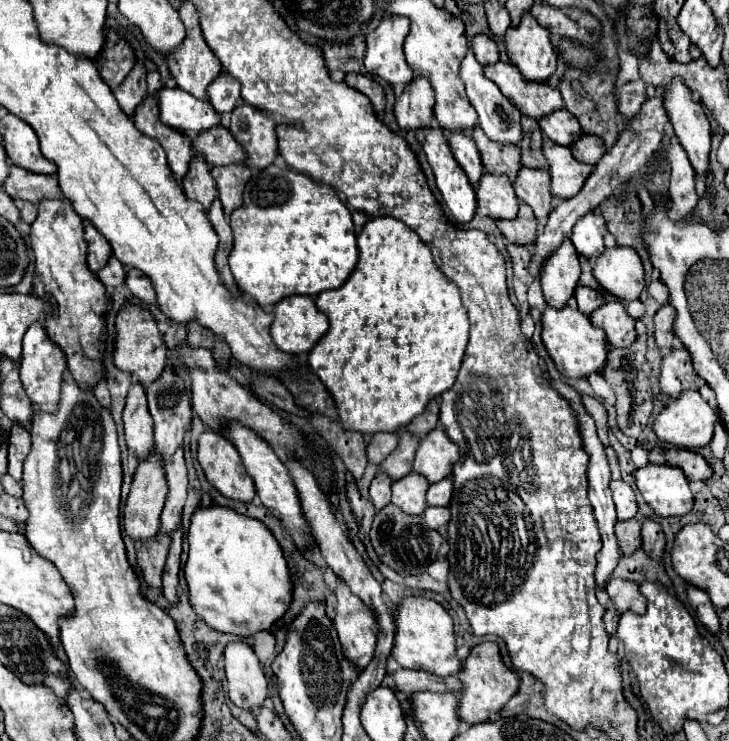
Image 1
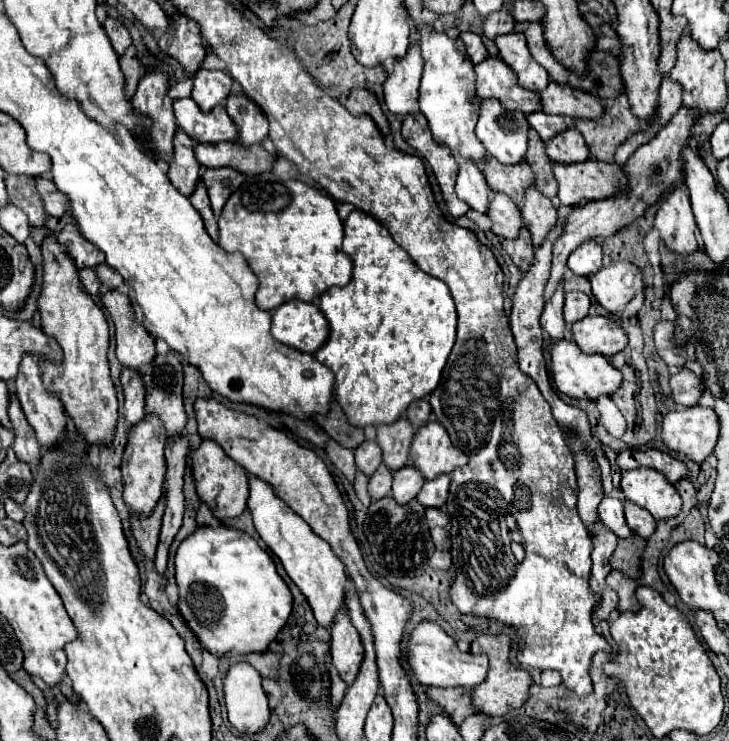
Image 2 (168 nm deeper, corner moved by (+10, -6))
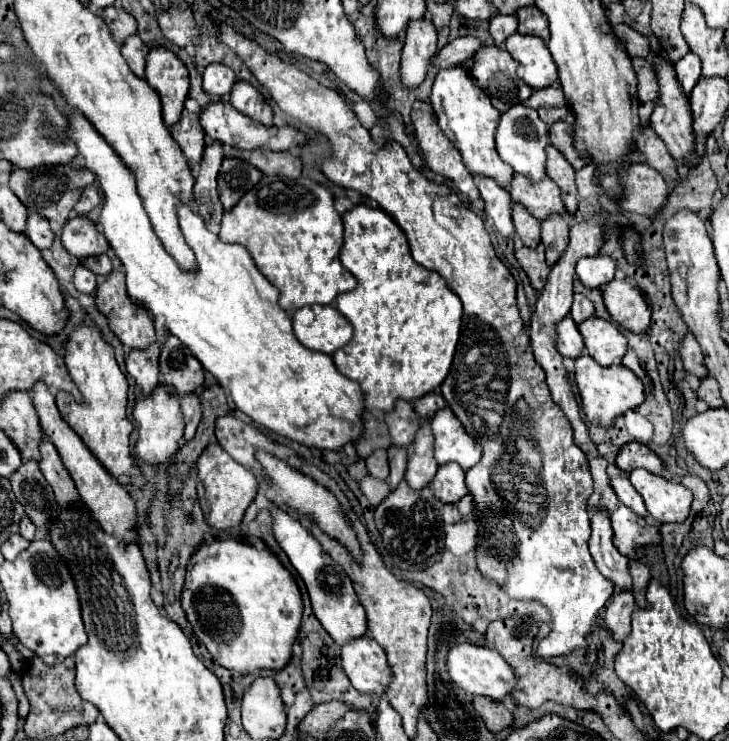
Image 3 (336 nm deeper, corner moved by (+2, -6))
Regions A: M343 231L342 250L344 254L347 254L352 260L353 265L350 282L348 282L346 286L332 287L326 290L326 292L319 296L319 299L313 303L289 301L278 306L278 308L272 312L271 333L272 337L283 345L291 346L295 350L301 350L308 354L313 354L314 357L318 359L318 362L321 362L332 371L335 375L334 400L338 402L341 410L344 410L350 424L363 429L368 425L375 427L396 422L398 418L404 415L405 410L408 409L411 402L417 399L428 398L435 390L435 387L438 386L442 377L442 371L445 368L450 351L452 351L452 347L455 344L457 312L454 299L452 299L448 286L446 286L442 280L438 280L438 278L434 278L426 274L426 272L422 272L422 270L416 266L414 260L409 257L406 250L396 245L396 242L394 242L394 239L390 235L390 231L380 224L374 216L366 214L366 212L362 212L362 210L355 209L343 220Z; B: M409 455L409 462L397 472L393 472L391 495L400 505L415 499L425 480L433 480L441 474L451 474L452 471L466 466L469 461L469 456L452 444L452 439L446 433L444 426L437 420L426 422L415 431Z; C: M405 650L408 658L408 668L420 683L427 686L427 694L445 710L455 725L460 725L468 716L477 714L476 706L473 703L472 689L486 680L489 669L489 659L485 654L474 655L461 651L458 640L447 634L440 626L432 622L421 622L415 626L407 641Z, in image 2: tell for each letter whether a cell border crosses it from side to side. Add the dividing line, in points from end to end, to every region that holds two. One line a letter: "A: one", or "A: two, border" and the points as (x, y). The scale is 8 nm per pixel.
A: two, border (316, 302), (328, 323), (329, 333), (325, 342), (314, 354)
B: two, border (410, 457), (412, 463), (425, 479)
C: two, border (427, 687), (462, 686), (471, 690)

